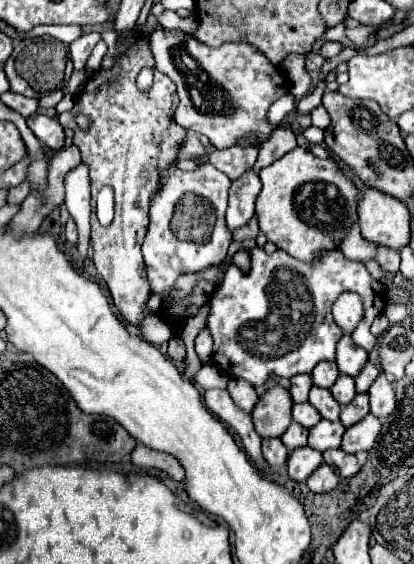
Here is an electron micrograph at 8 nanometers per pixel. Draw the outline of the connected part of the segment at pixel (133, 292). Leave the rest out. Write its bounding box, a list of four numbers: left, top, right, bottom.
[74,32,186,324]

